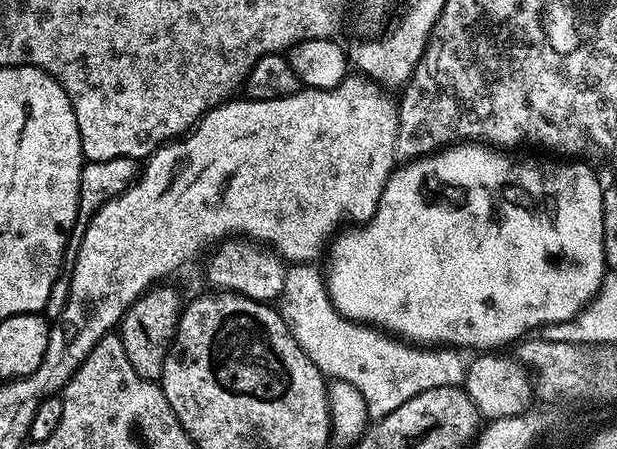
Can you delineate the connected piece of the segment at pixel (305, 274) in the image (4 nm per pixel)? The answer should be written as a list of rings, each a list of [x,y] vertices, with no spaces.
[[[292,263],[284,274],[284,291],[278,301],[280,318],[286,323],[290,335],[306,351],[310,363],[318,367],[325,378],[344,380],[358,389],[366,401],[369,418],[379,419],[390,415],[406,399],[414,399],[414,395],[422,395],[422,391],[430,391],[434,387],[463,386],[465,384],[466,358],[461,350],[455,347],[417,347],[412,343],[403,343],[393,336],[359,321],[343,317],[328,297],[328,286],[325,278],[312,263]]]

